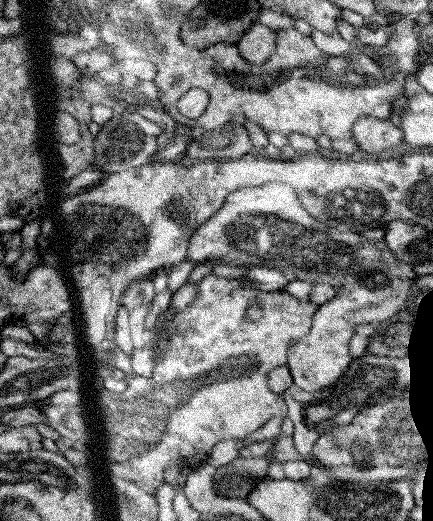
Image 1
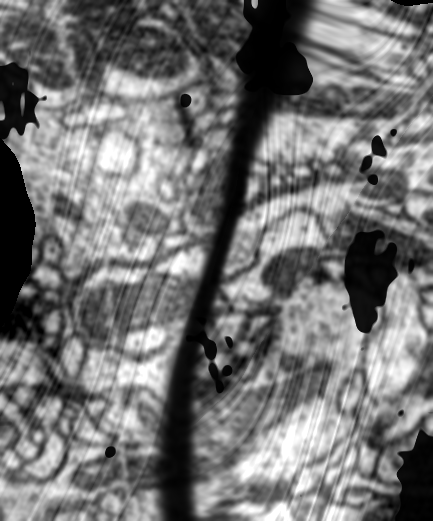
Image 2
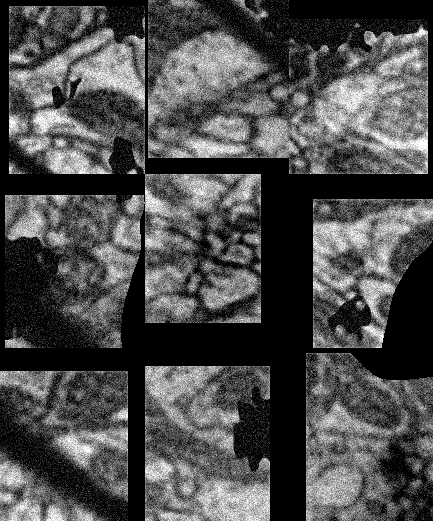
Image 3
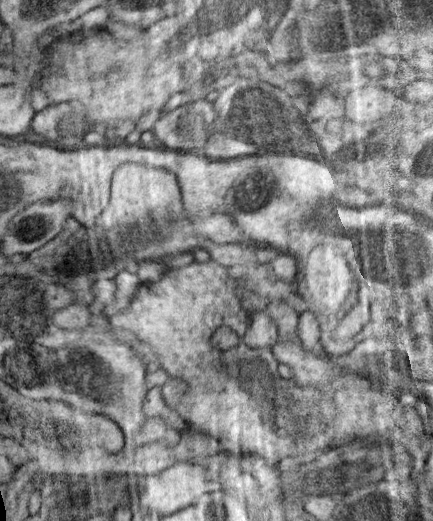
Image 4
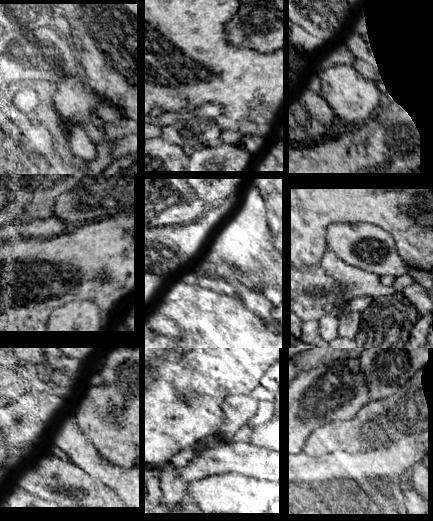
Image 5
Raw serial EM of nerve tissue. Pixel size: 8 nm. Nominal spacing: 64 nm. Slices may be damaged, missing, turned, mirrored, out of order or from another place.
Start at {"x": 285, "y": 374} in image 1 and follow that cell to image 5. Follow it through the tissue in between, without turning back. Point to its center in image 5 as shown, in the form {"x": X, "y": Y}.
{"x": 239, "y": 408}

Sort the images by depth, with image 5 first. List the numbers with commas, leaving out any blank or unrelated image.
5, 4, 3, 2, 1

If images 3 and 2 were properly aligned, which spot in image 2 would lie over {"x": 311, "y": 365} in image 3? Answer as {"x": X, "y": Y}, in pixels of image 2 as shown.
{"x": 52, "y": 49}

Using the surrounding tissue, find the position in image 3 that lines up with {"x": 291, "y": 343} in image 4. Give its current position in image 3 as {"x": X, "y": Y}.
{"x": 411, "y": 40}

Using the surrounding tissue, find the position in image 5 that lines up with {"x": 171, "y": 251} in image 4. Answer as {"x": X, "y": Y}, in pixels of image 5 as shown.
{"x": 219, "y": 278}

